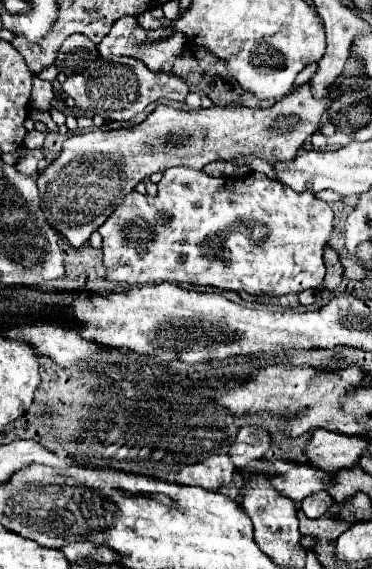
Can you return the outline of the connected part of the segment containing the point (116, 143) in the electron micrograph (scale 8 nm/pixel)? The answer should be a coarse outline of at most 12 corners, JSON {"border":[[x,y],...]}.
{"border":[[343,94],[269,108],[159,104],[73,134],[37,174],[49,226],[81,248],[171,166],[295,158]]}

